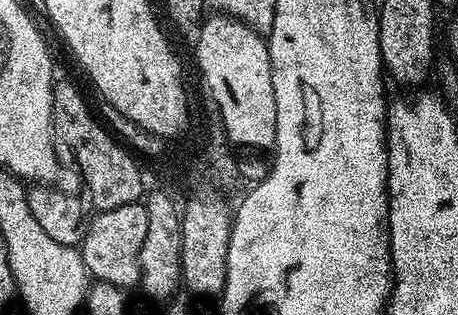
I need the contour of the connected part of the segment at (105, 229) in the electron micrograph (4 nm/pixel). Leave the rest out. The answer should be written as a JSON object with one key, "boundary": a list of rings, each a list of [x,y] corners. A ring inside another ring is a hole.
{"boundary":[[[137,202],[96,212],[93,217],[92,225],[84,232],[84,241],[78,244],[89,277],[110,282],[125,290],[135,289],[140,282],[140,251],[146,240],[147,207]]]}

